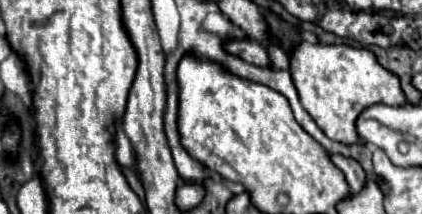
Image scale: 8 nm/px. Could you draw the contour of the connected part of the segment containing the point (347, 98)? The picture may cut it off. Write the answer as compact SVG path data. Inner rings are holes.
M301 41L291 53L289 67L299 99L305 111L313 117L319 129L333 141L357 143L359 135L355 131L357 115L375 103L383 105L401 105L405 95L399 87L399 79L385 71L375 55L365 47L351 45L325 45L325 43L307 43Z

